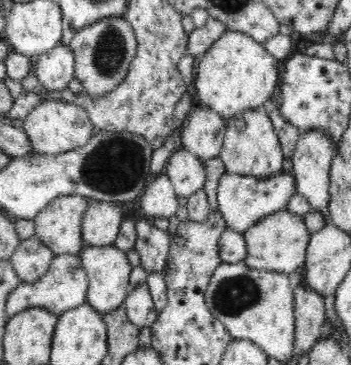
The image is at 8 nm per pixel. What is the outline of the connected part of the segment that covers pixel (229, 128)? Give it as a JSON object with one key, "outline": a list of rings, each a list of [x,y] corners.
{"outline":[[[263,108],[245,110],[226,120],[223,145],[218,157],[224,163],[226,173],[230,174],[268,179],[283,170],[284,153],[273,122]]]}

